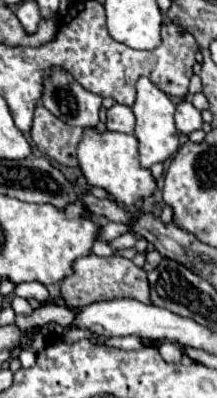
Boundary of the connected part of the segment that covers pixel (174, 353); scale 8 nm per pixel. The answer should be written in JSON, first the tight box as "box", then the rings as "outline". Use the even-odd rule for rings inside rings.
{"box":[159,342,183,364],"outline":[[[163,342],[159,346],[159,352],[161,352],[161,356],[163,356],[165,362],[175,362],[175,364],[181,362],[181,356],[183,356],[181,348],[177,344],[169,344],[169,342]]]}

